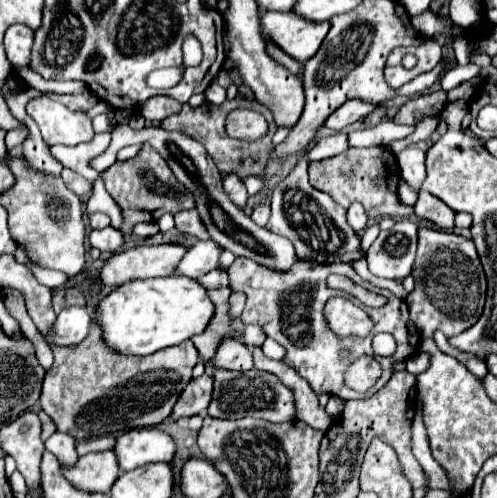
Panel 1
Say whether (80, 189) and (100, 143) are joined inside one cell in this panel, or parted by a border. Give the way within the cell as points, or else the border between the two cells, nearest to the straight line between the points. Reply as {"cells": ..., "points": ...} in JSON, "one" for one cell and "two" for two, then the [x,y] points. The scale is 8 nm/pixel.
{"cells":"two","points":[[64,168],[74,169],[77,173],[80,173],[85,179],[87,179],[87,181],[89,181],[89,183],[92,184]]}

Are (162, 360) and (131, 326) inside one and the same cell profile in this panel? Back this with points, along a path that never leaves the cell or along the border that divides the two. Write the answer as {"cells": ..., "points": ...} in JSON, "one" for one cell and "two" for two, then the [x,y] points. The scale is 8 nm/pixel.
{"cells":"two","points":[[117,352],[122,353],[124,356],[152,356],[153,353],[156,353],[161,349],[171,348],[175,345],[180,345],[183,342]]}

